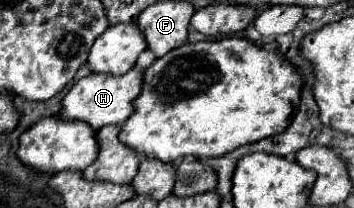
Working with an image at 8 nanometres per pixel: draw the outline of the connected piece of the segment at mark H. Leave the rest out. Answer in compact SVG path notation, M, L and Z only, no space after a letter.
M136 66L130 68L130 72L126 72L122 76L90 74L86 78L78 80L70 88L70 92L64 96L60 116L66 120L84 120L96 130L100 130L102 126L108 126L108 124L124 124L130 118L130 114L134 112L132 102L138 98L138 92L142 92L142 76L144 76L144 70L136 68Z

